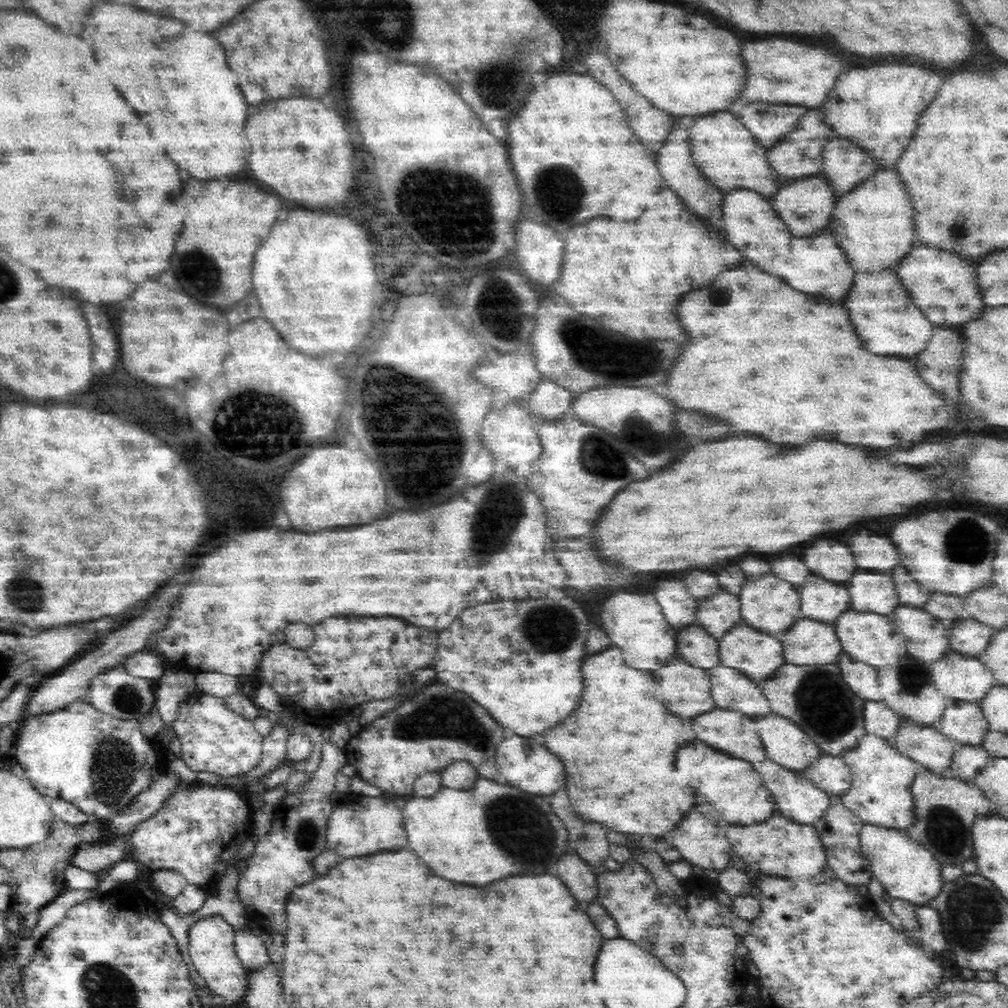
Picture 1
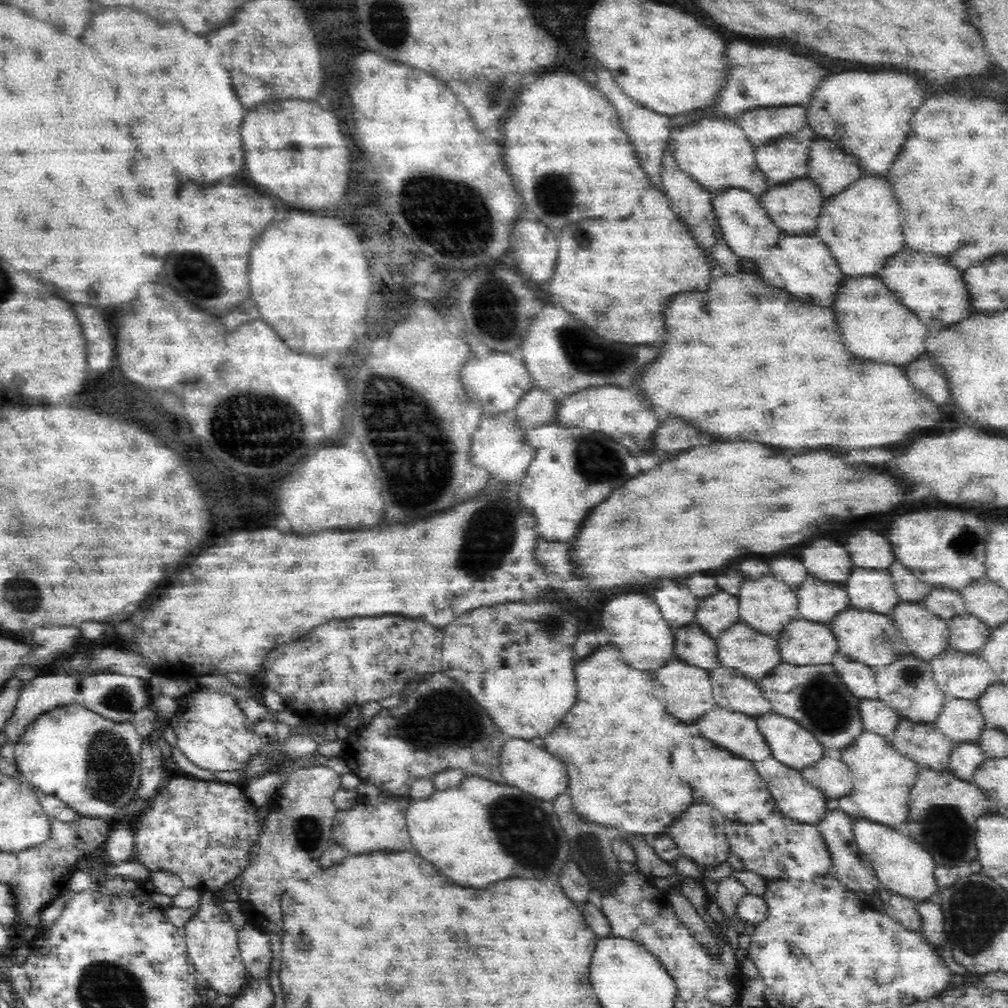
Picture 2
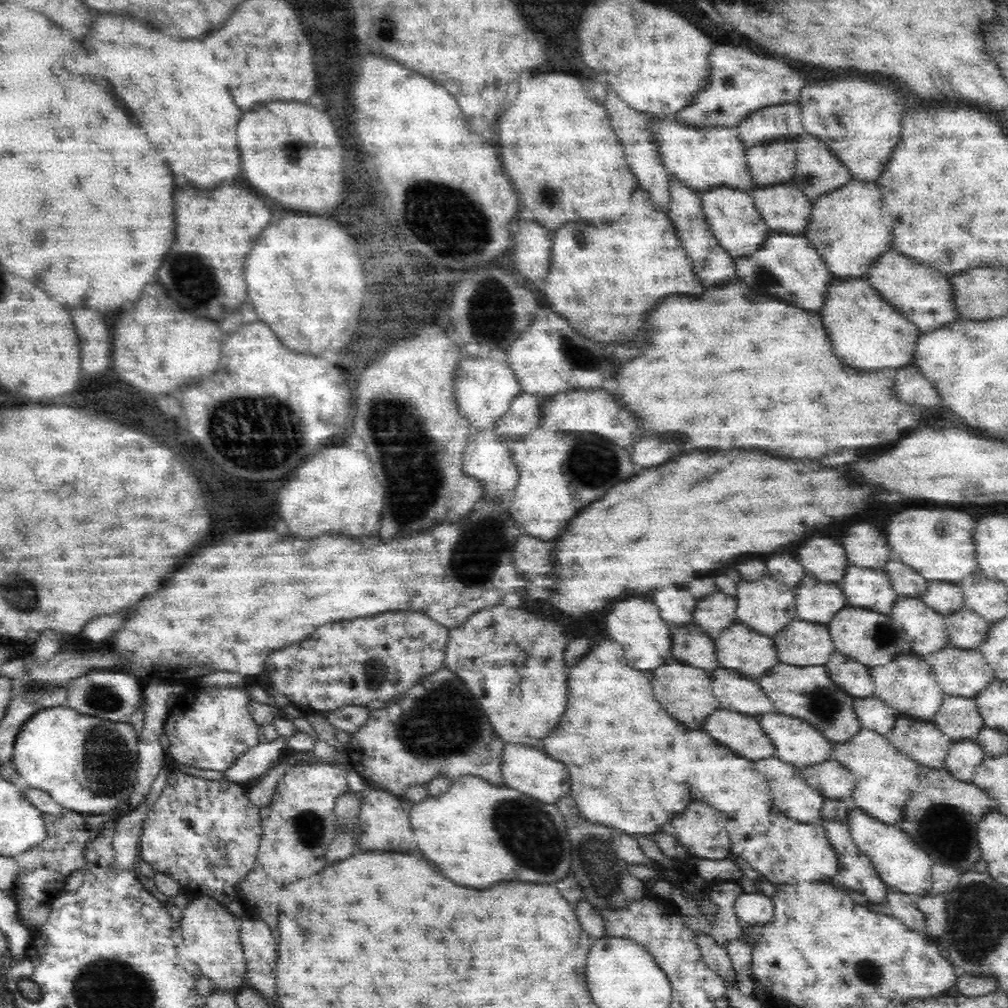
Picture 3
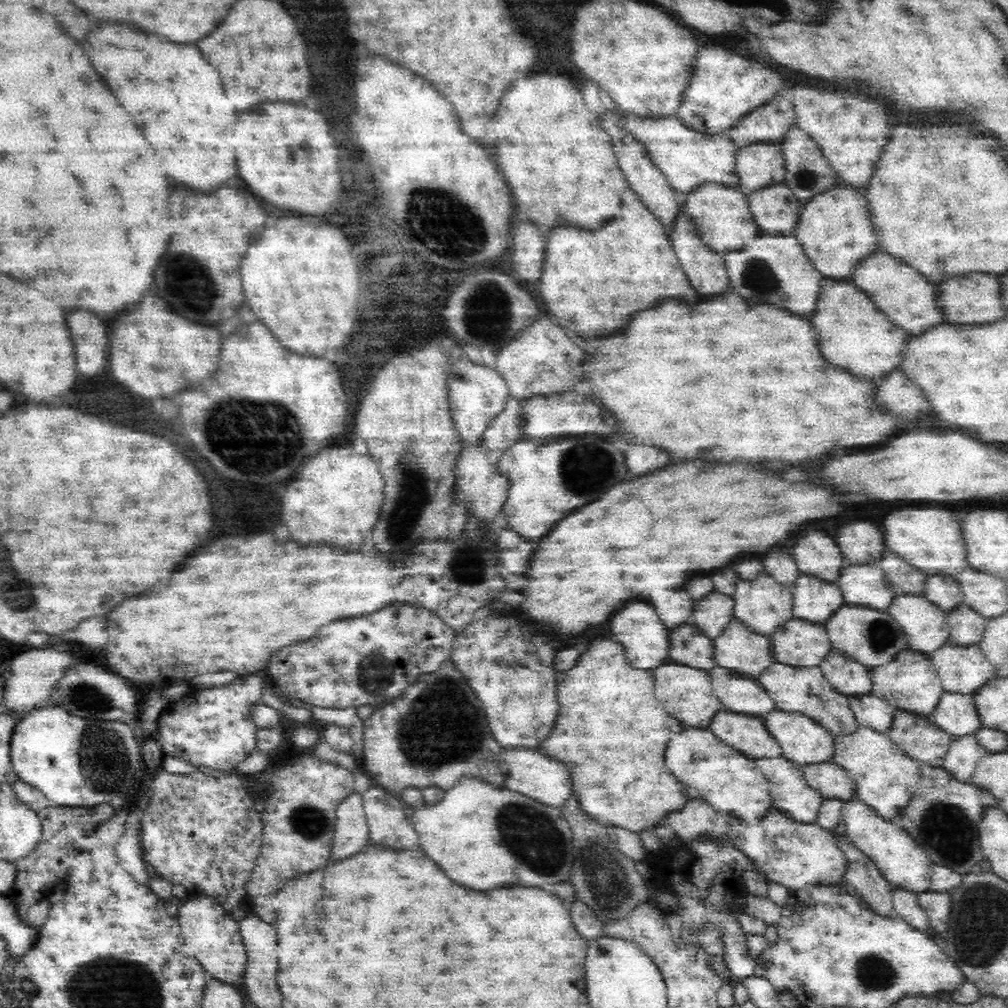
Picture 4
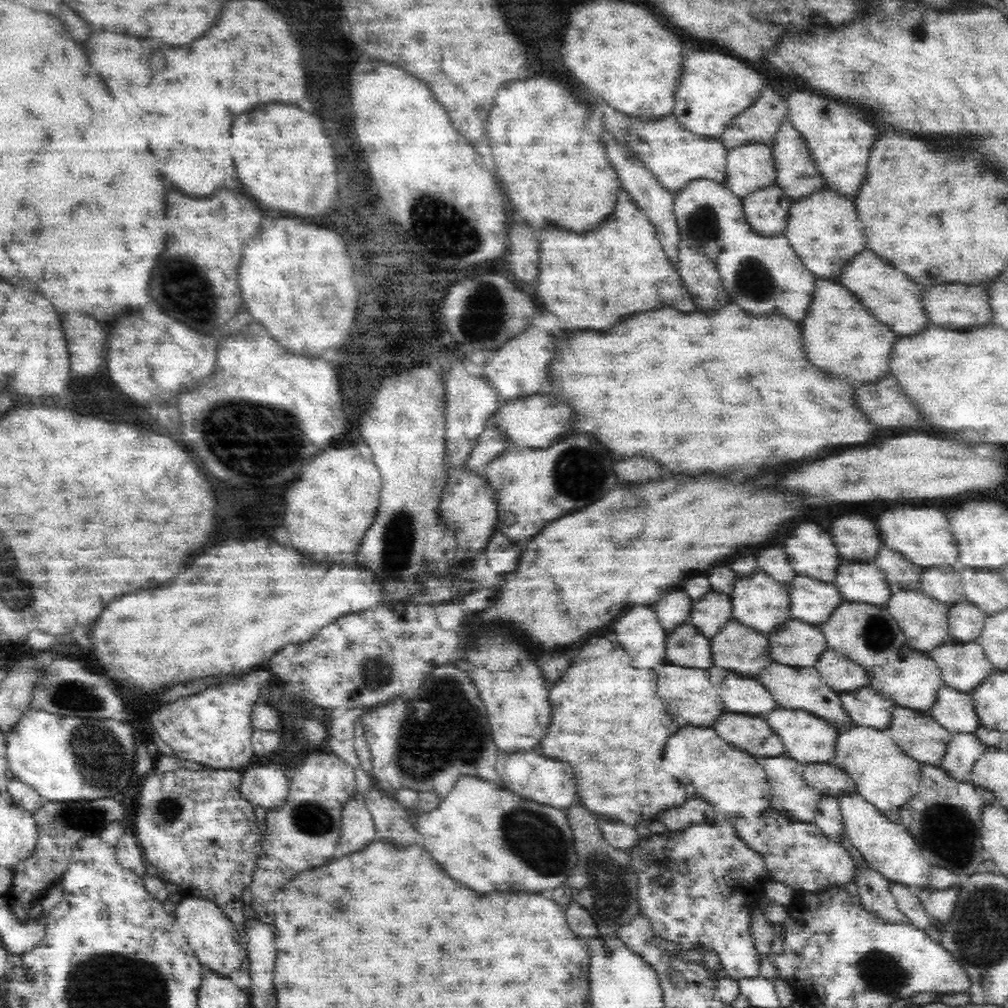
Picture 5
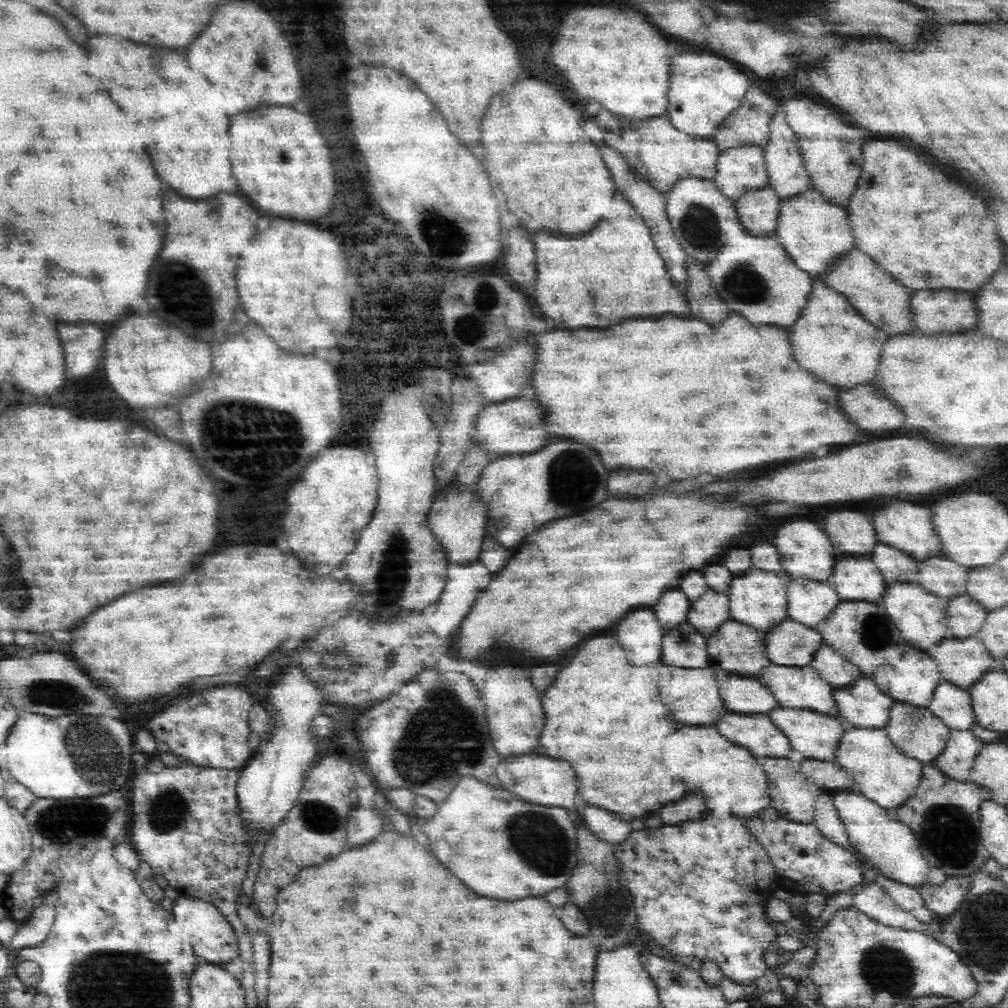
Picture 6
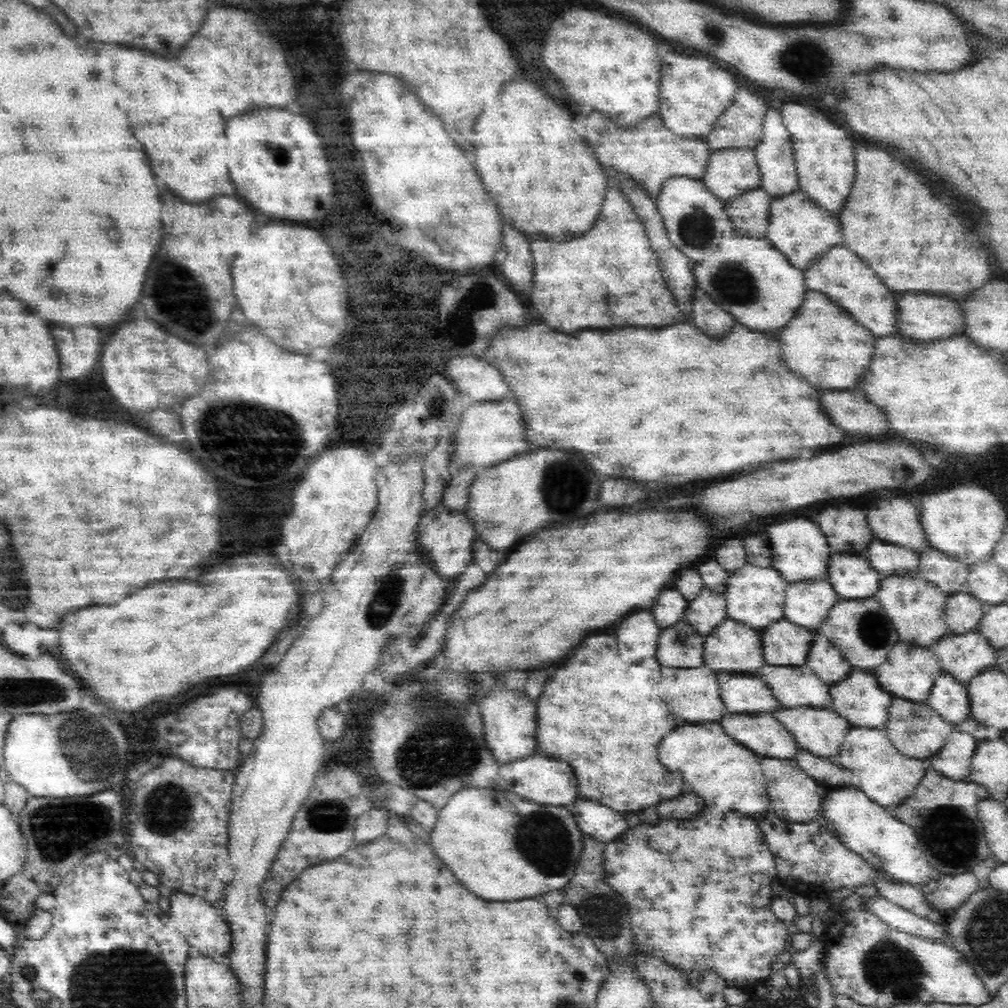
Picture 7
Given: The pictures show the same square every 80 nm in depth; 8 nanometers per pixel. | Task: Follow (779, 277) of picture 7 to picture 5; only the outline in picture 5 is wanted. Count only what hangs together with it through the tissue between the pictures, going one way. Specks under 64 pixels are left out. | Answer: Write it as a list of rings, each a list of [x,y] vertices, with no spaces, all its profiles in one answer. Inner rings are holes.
[[[756,233],[750,235],[746,242],[722,251],[717,256],[717,263],[729,296],[734,298],[734,301],[738,301],[747,310],[752,312],[778,310],[782,314],[794,318],[794,320],[802,321],[809,313],[810,305],[814,302],[818,276],[803,263],[787,234],[766,236]]]

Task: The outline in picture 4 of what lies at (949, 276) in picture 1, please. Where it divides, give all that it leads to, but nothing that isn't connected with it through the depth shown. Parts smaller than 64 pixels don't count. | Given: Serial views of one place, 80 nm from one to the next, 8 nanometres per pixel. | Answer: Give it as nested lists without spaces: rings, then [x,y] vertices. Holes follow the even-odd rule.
[[[883,249],[862,262],[860,269],[852,277],[864,290],[867,290],[874,303],[878,303],[896,322],[919,335],[949,320],[946,306],[941,302],[944,297],[942,281],[928,278],[918,268],[906,264],[902,258]]]

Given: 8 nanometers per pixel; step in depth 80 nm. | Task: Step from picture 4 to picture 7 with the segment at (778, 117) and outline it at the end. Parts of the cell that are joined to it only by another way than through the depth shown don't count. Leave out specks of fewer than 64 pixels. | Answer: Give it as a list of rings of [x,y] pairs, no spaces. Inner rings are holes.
[[[739,90],[736,102],[714,124],[714,130],[703,138],[714,150],[734,147],[757,147],[764,136],[764,120],[770,104],[750,92]]]

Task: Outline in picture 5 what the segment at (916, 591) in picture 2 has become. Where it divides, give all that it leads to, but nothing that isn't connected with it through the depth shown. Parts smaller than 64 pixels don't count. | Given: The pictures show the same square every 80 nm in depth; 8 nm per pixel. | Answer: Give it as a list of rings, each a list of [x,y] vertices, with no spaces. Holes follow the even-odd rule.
[[[881,548],[876,560],[876,565],[886,573],[893,592],[898,588],[898,591],[920,590],[925,569],[908,562],[902,554],[890,548]]]

